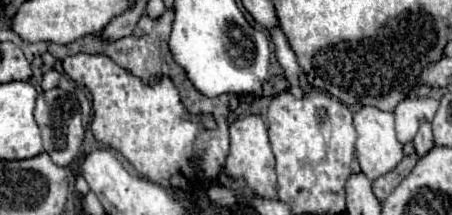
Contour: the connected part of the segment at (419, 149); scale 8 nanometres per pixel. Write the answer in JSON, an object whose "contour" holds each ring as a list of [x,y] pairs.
{"contour":[[[422,121],[420,129],[414,137],[414,145],[416,145],[416,153],[422,157],[432,149],[432,129],[430,129],[430,121]]]}

